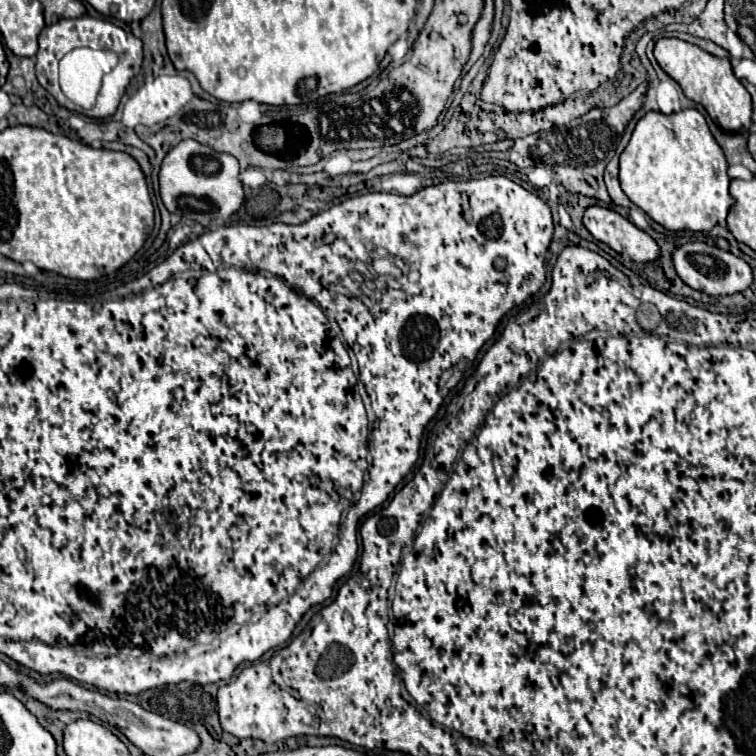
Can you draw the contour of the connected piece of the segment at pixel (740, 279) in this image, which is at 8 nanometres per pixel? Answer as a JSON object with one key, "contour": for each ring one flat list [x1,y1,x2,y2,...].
{"contour":[[688,242,688,244,678,246,672,252,672,262,674,262,676,274,682,278,684,284,688,284,694,290,706,292,708,296,736,294,736,292,746,290,752,284,752,270,742,258,726,250,720,250,716,246,708,246,704,242]]}

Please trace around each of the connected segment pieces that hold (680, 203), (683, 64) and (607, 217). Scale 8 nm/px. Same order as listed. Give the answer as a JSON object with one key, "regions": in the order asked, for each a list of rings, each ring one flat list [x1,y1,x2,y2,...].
{"regions":[[[696,108,676,114,646,112,619,157,619,181,624,194,654,222,674,232,708,232,716,225,726,226,728,208,732,206,726,170,722,148]],[[662,38,654,46,654,56,662,70,674,78,686,98,694,100,696,104,702,104,710,118,726,132,740,132,748,130,752,126,752,98,748,90,740,84,740,80,734,76,730,60,728,58,718,58,702,48,678,40,678,38]],[[588,206,582,222,596,240,608,244,618,254,626,252,634,262,652,262,660,256,658,244,646,232,610,208]]]}

